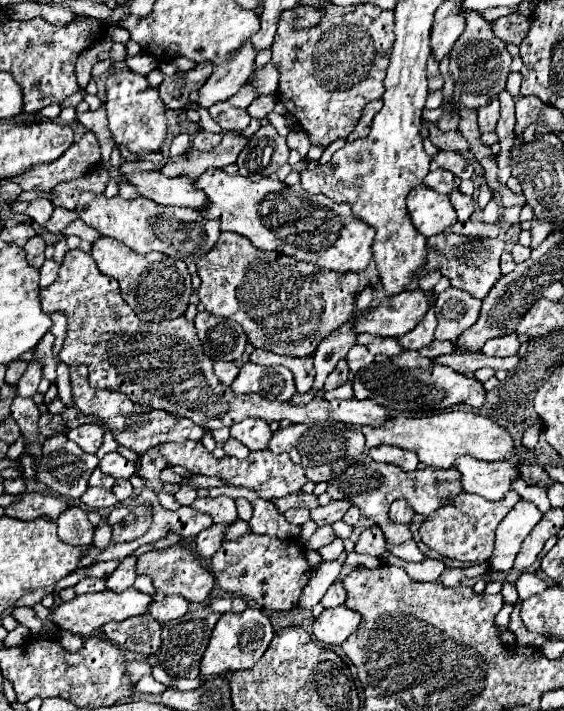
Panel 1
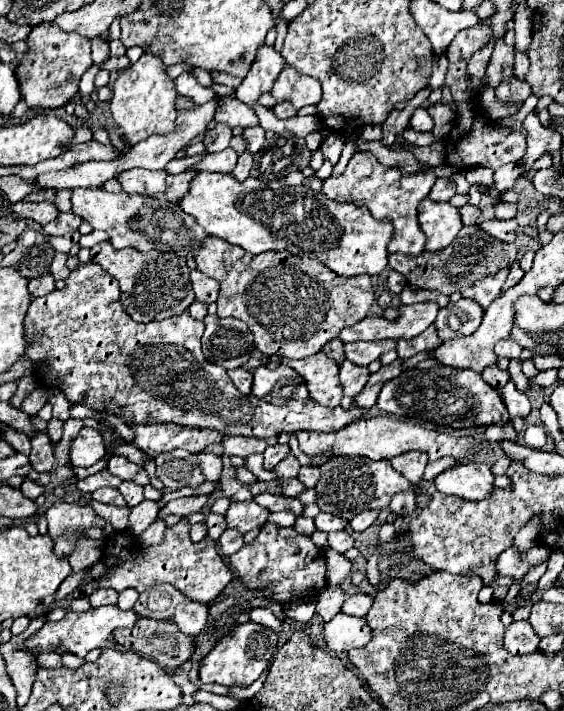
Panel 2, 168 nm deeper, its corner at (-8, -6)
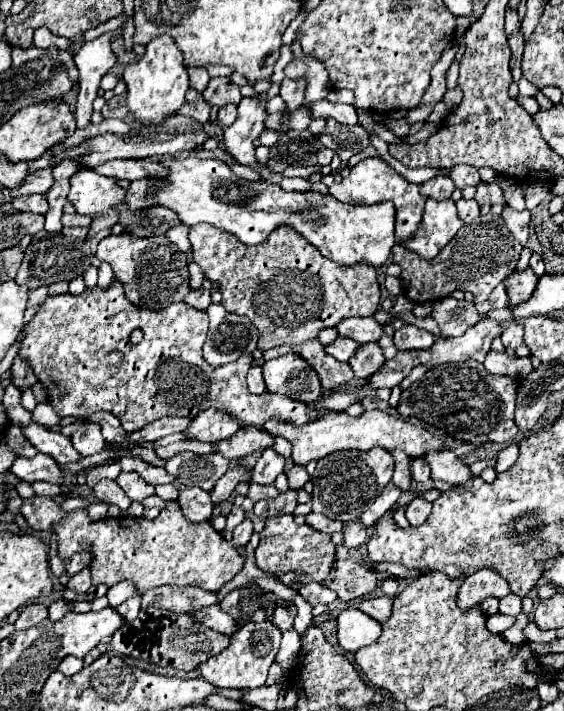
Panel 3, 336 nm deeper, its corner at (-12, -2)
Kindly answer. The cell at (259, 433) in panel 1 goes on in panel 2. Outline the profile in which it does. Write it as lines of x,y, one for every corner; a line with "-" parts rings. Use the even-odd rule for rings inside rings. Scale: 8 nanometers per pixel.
232,436
232,438
224,438
224,452
230,456
248,456
254,452
264,452
266,446
276,444
278,438
268,438
268,440
260,440
260,438
248,438
248,436

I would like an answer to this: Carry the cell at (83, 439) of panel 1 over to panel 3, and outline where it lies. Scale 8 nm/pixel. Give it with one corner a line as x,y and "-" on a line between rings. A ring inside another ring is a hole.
88,422
88,424
82,424
80,428
76,428
70,434
70,440
82,456
90,456
90,454
96,454
106,448
106,440
102,438
100,426
94,422

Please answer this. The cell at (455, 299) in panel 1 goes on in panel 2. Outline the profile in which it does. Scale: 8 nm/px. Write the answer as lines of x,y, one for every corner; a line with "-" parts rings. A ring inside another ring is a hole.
460,298
458,302
450,302
448,306
438,310
436,330
440,340
452,340
456,336
470,336
478,330
484,316
484,308
474,300

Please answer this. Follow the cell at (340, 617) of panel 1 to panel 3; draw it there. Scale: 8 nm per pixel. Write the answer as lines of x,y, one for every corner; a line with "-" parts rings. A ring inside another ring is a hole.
348,608
338,616
338,642
346,652
356,652
378,640
382,624
362,610

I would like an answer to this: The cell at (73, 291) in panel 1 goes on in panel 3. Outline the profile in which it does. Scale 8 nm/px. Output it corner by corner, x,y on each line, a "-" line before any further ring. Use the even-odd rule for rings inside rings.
114,282
112,288
104,292
100,288
94,290
86,288
84,294
80,296
62,294
46,298
34,320
28,326
24,326
24,332
26,336
20,346
20,356
32,362
36,378
46,386
48,402
52,404
52,408
60,418
66,416
88,418
94,412
106,410
120,420
126,434
132,434
158,418
196,416
206,408
218,408
232,414
236,420
240,420
242,428
250,426
262,428
264,422
272,418
288,420
294,424
306,424
308,420
320,416
320,412
310,410
308,404
290,400
288,396
282,394
262,394
262,396
250,394
246,388
246,372
252,366
252,356
248,354
224,366
210,366
202,358
202,344
208,332
208,316
204,310
196,310
186,302
176,302
162,310
140,310
124,296
120,282
-
134,330
142,330
146,334
146,338
140,340
140,344
130,342
130,334

